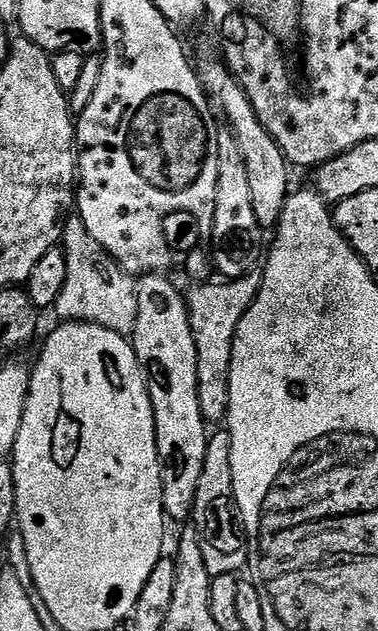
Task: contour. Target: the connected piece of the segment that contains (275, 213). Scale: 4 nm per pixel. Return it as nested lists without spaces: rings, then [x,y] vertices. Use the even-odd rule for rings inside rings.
[[[217,51],[202,52],[196,56],[196,71],[203,88],[212,97],[213,103],[226,115],[228,131],[236,138],[240,146],[240,154],[244,154],[244,166],[248,166],[248,183],[252,186],[252,207],[256,213],[256,222],[264,230],[274,230],[278,227],[278,219],[284,214],[286,199],[290,197],[290,171],[292,165],[286,159],[276,138],[264,130],[260,118],[256,118],[256,110],[252,110],[252,102],[230,73],[226,61]]]

